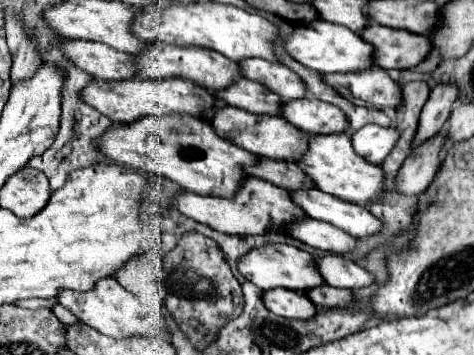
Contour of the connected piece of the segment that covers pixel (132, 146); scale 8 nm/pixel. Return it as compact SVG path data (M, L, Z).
M189 113L165 117L147 115L133 123L115 123L107 133L103 133L103 137L99 137L99 141L95 141L95 149L101 149L101 153L115 163L165 177L185 191L217 197L233 197L245 179L243 165L259 161L257 155L237 147L229 139L219 137L211 123L191 117Z

